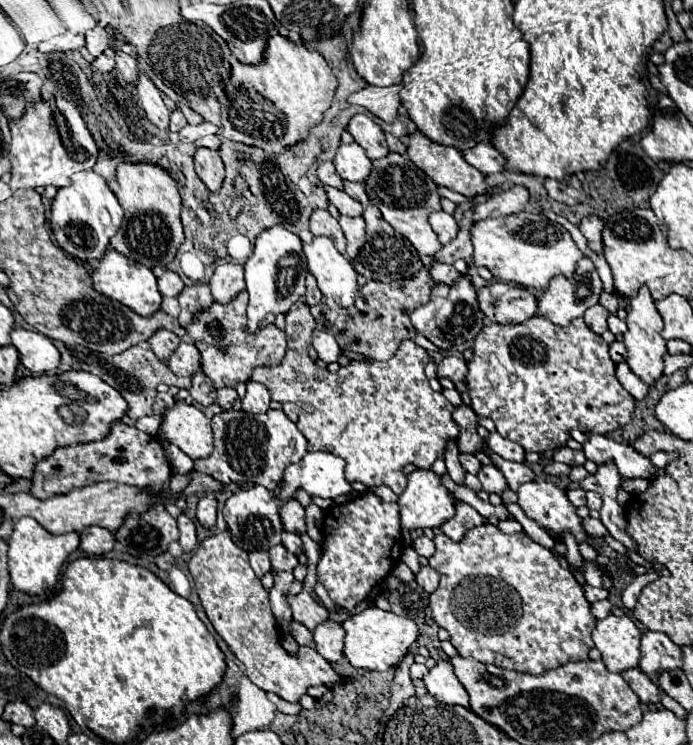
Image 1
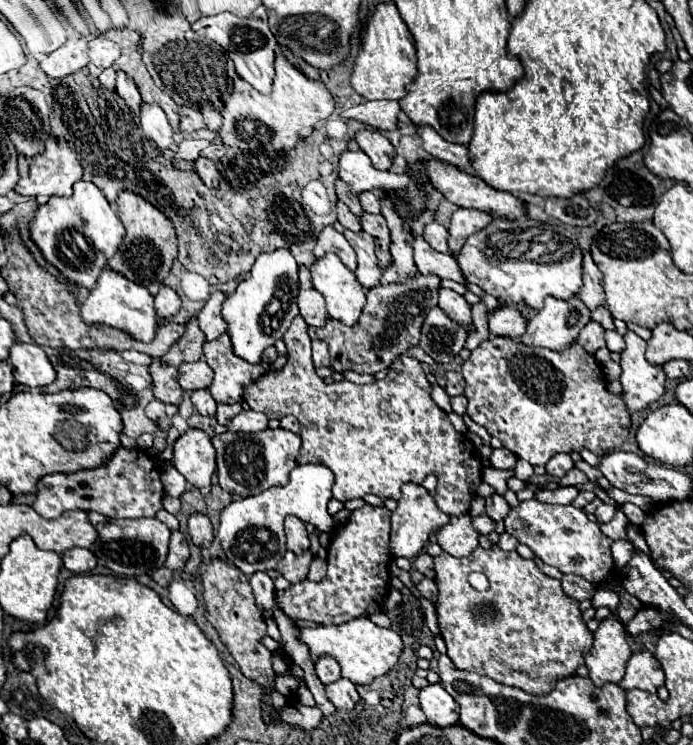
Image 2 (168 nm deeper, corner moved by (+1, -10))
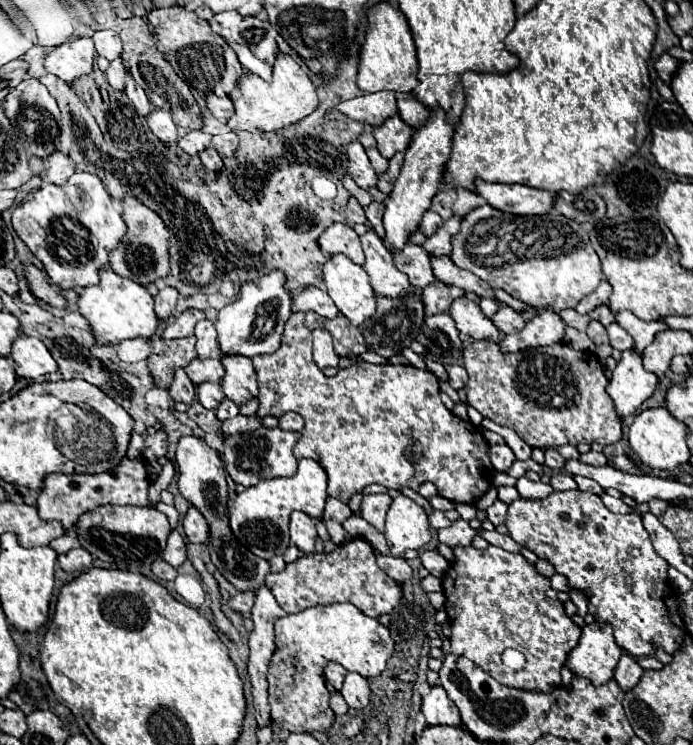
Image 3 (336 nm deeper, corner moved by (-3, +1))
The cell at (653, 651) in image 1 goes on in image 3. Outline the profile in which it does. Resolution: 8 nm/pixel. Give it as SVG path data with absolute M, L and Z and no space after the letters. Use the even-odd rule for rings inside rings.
M624 653L616 665L614 671L614 681L620 685L622 691L630 691L642 677L642 667L636 663L634 657L630 657L628 653Z

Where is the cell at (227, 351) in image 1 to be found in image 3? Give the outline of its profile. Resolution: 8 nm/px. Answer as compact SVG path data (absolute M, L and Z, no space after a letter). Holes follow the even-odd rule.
M224 355L222 365L226 369L226 375L222 379L222 391L224 395L234 401L238 407L244 405L248 399L258 397L258 381L252 367L252 361L248 357L240 355Z

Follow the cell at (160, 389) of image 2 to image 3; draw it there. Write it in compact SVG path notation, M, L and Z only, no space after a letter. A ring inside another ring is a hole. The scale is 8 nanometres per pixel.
M176 369L174 371L174 381L170 385L170 397L174 401L182 401L182 403L190 403L194 399L196 391L194 391L194 383L188 379L188 375L184 373L184 369Z

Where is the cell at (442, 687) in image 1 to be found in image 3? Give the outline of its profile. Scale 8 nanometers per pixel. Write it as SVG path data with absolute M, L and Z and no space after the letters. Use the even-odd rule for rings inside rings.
M430 687L430 691L422 697L422 715L426 717L426 725L452 725L460 727L458 707L446 697L442 687Z

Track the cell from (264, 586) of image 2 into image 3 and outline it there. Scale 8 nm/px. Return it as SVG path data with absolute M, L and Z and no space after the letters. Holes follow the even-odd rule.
M264 585L256 591L256 601L252 607L252 621L254 621L254 631L250 633L250 661L248 661L248 675L252 681L252 695L254 695L254 715L256 715L256 725L258 729L270 725L270 705L268 705L268 683L266 683L266 673L268 673L268 661L274 653L274 621L278 617L284 617L286 613L282 611L282 607L276 603L274 595L270 593L270 589Z

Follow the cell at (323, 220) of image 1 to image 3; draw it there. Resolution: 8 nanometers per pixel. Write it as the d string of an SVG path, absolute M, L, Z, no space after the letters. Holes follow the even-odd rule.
M344 223L330 225L320 235L318 243L320 243L322 251L328 253L328 255L342 253L350 261L354 261L356 265L364 265L364 251L362 251L362 245L360 245L360 237L352 227L344 225Z

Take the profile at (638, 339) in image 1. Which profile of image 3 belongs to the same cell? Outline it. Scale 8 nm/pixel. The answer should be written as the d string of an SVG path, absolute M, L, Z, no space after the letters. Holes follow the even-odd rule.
M622 351L622 359L612 371L606 393L614 401L618 417L632 415L656 389L658 377L642 367L642 359L636 351Z

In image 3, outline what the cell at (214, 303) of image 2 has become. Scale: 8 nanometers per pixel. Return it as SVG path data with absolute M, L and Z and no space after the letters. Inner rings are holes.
M200 321L196 325L196 357L198 359L208 359L208 357L218 357L218 339L216 339L216 329L212 321Z

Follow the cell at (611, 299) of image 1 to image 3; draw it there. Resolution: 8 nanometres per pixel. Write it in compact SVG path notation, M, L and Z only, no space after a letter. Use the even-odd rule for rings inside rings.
M602 305L602 307L598 307L598 309L594 309L592 313L588 313L588 319L590 321L600 321L604 327L608 327L612 321L614 321L614 313L606 307L606 305Z

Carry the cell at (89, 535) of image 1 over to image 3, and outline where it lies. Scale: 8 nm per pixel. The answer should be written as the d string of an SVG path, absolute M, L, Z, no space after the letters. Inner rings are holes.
M78 547L78 549L72 549L68 553L62 553L58 555L58 565L66 571L66 573L76 573L76 571L86 571L92 567L92 557L90 553L86 553L86 549Z

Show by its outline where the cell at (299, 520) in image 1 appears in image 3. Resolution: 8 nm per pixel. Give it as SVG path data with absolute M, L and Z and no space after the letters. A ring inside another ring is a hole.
M294 511L292 513L292 521L290 521L290 541L304 555L310 555L310 553L314 553L314 541L316 541L316 537L318 535L316 535L314 519L310 519L302 511Z

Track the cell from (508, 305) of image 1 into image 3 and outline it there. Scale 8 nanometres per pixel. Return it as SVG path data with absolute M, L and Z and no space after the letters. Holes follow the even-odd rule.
M500 305L500 309L496 311L496 315L492 317L492 323L504 333L504 335L512 335L518 333L526 323L522 319L520 313L516 313L514 309L510 309L508 305Z

